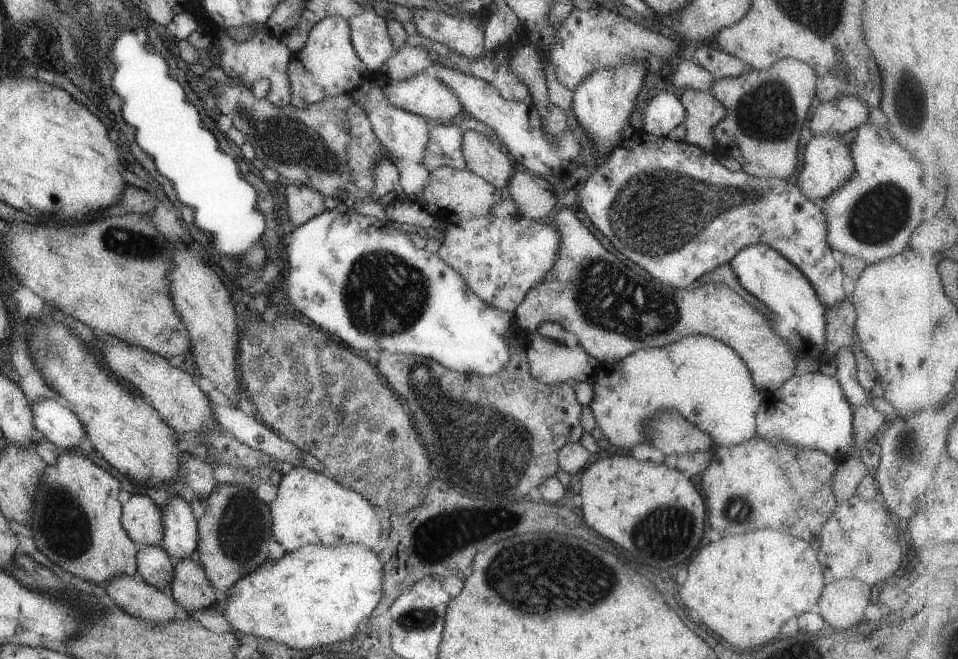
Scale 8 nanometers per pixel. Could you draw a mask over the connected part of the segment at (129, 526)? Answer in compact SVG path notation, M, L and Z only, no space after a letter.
M131 495L122 505L122 527L139 546L160 546L163 538L161 510L147 495Z

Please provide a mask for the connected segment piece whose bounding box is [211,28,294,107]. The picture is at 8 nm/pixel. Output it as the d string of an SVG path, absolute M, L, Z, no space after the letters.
M219 28L219 32L213 36L211 42L219 55L219 67L227 77L236 78L247 88L251 88L256 80L267 78L270 88L265 98L276 107L288 105L290 90L286 70L294 65L293 54L278 37L270 34L267 30L261 30L254 31L246 41L237 42L224 32L224 28Z

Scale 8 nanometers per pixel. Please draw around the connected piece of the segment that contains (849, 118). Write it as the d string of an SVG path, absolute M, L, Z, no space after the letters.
M846 95L837 100L821 102L815 112L811 115L810 134L811 136L826 135L827 137L841 137L848 130L853 130L860 124L867 122L867 106L856 97Z

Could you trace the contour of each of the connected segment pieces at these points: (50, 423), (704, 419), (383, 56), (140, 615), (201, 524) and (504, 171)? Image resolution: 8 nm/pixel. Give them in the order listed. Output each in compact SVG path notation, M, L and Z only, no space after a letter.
M55 396L31 403L34 428L58 448L77 451L77 444L87 438L77 415Z
M687 335L660 347L633 351L613 366L607 365L603 374L593 374L589 381L595 382L595 402L591 401L589 408L596 420L596 433L623 450L639 442L648 444L644 428L661 408L675 408L685 420L711 437L713 448L741 444L755 434L756 410L763 396L735 351L707 335Z
M366 10L348 20L350 41L359 60L379 77L382 64L393 54L392 42L387 34L386 20Z
M116 575L103 588L111 602L129 616L150 623L167 624L175 620L178 604L174 598L139 578Z
M217 484L210 492L210 495L201 501L205 512L203 516L196 520L198 532L198 541L194 558L204 570L205 576L209 582L221 590L227 592L234 582L237 582L242 576L253 572L255 568L262 565L268 558L268 545L273 540L272 538L272 518L268 505L257 499L255 494L242 484L235 486L232 484Z
M470 129L462 131L461 142L467 170L491 183L491 186L505 191L513 172L506 152L481 133Z

